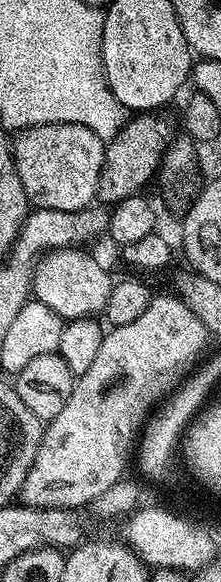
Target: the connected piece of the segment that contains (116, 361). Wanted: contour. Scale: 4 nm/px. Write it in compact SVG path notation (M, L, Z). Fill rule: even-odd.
M173 292L162 293L151 296L150 301L136 319L132 323L125 323L124 326L113 326L105 334L103 341L100 343L100 351L96 354L96 359L92 362L92 367L88 368L82 376L79 376L74 383L74 389L71 395L68 396L68 401L64 404L64 409L60 411L55 418L52 418L45 426L42 442L38 448L36 459L24 483L22 484L22 492L20 501L23 505L30 506L31 509L68 509L71 511L81 510L81 505L93 506L97 502L100 495L104 495L104 491L108 491L108 487L112 487L118 481L123 480L126 469L126 464L131 464L132 454L136 449L136 442L139 440L140 434L143 431L147 418L154 413L156 406L163 399L169 398L176 388L185 380L192 370L203 360L204 352L202 353L202 345L198 341L186 341L186 333L182 328L185 327L185 317L188 317L188 310L181 300Z

